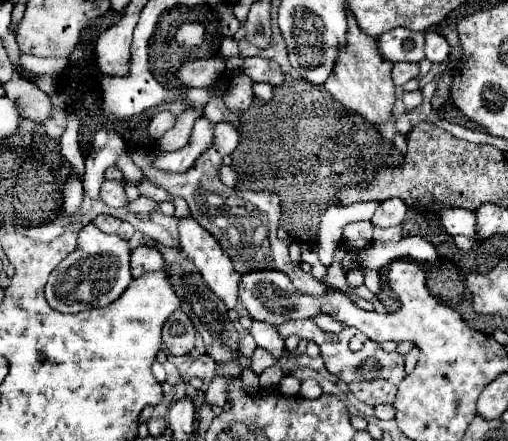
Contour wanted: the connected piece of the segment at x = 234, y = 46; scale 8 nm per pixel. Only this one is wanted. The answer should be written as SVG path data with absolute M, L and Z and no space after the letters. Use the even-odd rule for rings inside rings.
M234 35L222 37L220 55L222 55L226 61L228 61L228 59L234 59L234 57L240 57L240 41L238 41Z

